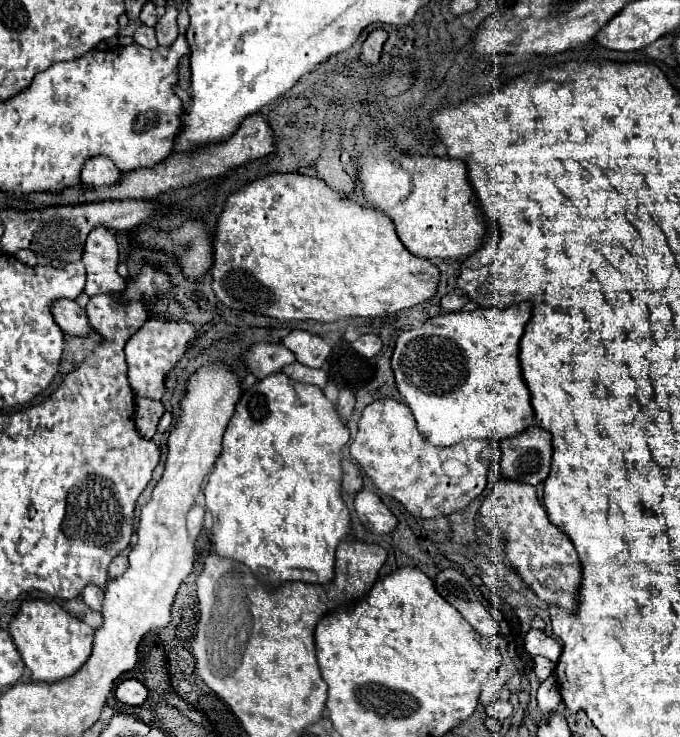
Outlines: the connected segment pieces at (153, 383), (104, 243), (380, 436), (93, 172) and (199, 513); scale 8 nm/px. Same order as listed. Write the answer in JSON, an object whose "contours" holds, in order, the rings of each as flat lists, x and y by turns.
{"contours":[[[157,316,149,318,143,328,139,328,125,344,125,356,129,366,129,386,135,396,161,400,165,388,163,378,175,366,177,358,185,352,187,344,195,338,195,328,191,324,177,324,177,322,163,322]],[[103,226,95,228,85,242,83,258,87,274,84,288,87,296,123,292,125,280,117,274,117,240]],[[393,398,375,400,363,410,363,416,359,420,359,432,351,444,351,456,357,460,363,472,373,480,373,484,383,494,401,502,415,518,437,518,465,510,485,490,489,454,491,450,487,440,463,440,461,444,449,448,437,448,427,444,417,432,415,418,409,406,403,402,395,402]],[[95,156,91,158,85,166,83,166,83,174,81,174,81,184,85,188,101,188,101,186,115,186,121,180,121,170,115,168,115,164,111,164,111,160,107,160,105,156]],[[195,504,189,514,187,514,187,530,189,530,189,536,191,538,197,538,201,528,203,528,203,514,205,514,205,508]]]}

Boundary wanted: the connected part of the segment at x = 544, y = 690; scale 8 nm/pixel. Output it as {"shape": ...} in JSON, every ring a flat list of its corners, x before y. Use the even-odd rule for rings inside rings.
{"shape":[[551,674,541,686,539,686,539,690,537,690,537,708,539,708,539,712,541,712,541,716,551,716,555,710,557,710,557,706,561,704,561,700,559,700,559,690,555,688,555,676]]}

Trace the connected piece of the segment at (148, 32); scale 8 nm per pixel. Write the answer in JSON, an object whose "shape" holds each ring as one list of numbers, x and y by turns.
{"shape":[[139,26,137,32,133,34,133,40,145,48,157,48,159,46,157,38,155,38,155,28,149,28,149,26]]}

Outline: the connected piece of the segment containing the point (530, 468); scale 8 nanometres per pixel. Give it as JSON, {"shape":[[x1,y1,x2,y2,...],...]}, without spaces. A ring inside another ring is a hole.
{"shape":[[531,426,519,436,501,442,501,476,537,486,549,474,551,466,551,434,539,426]]}

